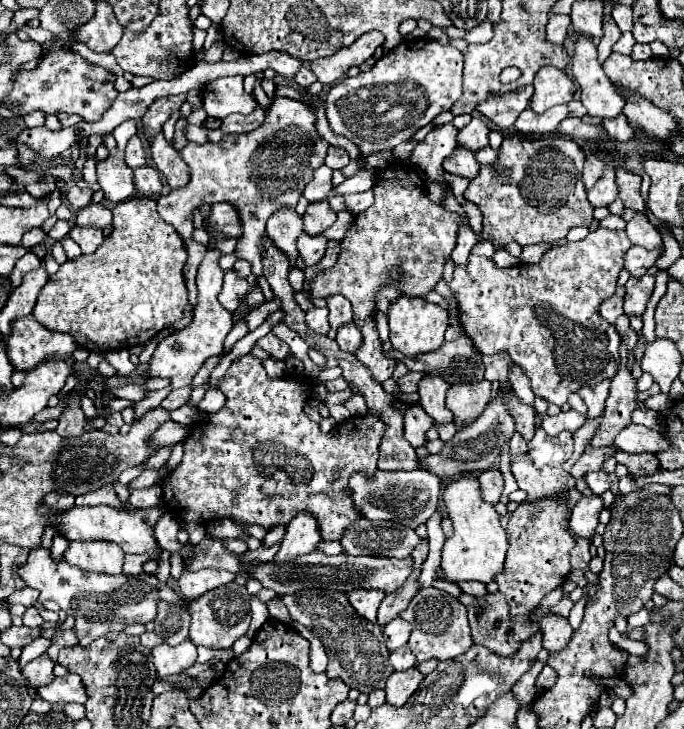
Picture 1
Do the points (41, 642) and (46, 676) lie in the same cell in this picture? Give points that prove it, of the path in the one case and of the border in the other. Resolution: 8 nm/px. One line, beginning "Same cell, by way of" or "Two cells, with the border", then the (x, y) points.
Two cells, with the border (21, 670), (28, 662), (32, 662), (38, 656), (46, 653)

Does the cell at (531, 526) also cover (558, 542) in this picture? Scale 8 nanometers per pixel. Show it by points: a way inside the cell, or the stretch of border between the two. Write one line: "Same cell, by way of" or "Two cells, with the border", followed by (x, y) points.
Same cell, by way of (560, 538)

